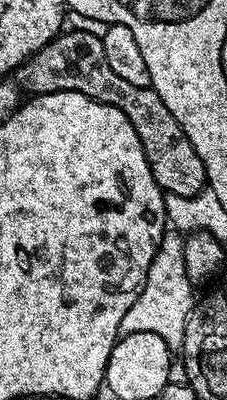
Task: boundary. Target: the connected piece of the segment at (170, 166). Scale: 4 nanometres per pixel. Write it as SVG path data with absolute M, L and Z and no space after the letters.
M77 30L59 32L18 67L16 80L26 94L79 92L96 102L116 106L132 122L144 146L152 178L156 178L163 193L194 196L207 187L204 162L200 162L200 154L192 150L192 142L188 142L188 134L184 134L180 122L172 118L168 106L164 106L160 94L156 94L153 88L132 86L132 82L124 82L124 78L108 66L101 36Z

